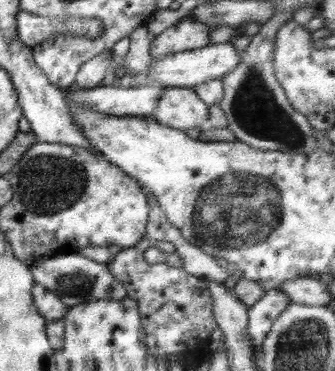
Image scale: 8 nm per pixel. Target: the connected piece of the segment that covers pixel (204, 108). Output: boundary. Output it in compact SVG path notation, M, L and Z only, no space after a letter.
M162 87L163 95L159 97L157 107L153 109L153 118L161 124L187 131L189 128L203 128L207 120L210 106L197 97L193 87Z

